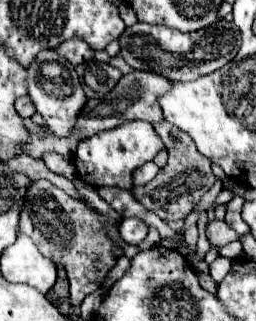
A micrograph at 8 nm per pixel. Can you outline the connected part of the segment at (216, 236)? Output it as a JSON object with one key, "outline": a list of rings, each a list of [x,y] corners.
{"outline":[[[212,219],[206,227],[206,237],[212,245],[216,247],[222,247],[222,245],[228,245],[236,239],[240,239],[240,235],[226,223],[226,221],[220,221],[220,219]]]}

